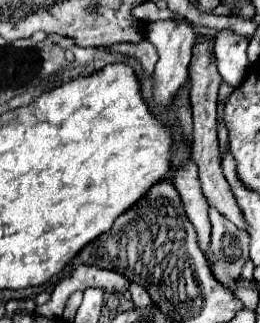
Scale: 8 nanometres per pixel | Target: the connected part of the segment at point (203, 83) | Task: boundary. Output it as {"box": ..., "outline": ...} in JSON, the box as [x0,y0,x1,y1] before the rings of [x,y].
{"box":[190,35,244,227],"outline":[[[202,35],[200,41],[194,47],[194,55],[190,61],[190,105],[194,115],[194,131],[192,131],[192,159],[198,165],[198,177],[202,183],[204,197],[208,199],[210,207],[218,209],[220,215],[224,215],[228,221],[232,221],[236,227],[244,227],[244,217],[240,217],[240,209],[236,205],[236,197],[228,189],[228,183],[222,175],[222,167],[218,161],[218,139],[216,139],[216,95],[218,87],[222,83],[222,77],[216,67],[214,57],[214,39],[208,35]]]}

